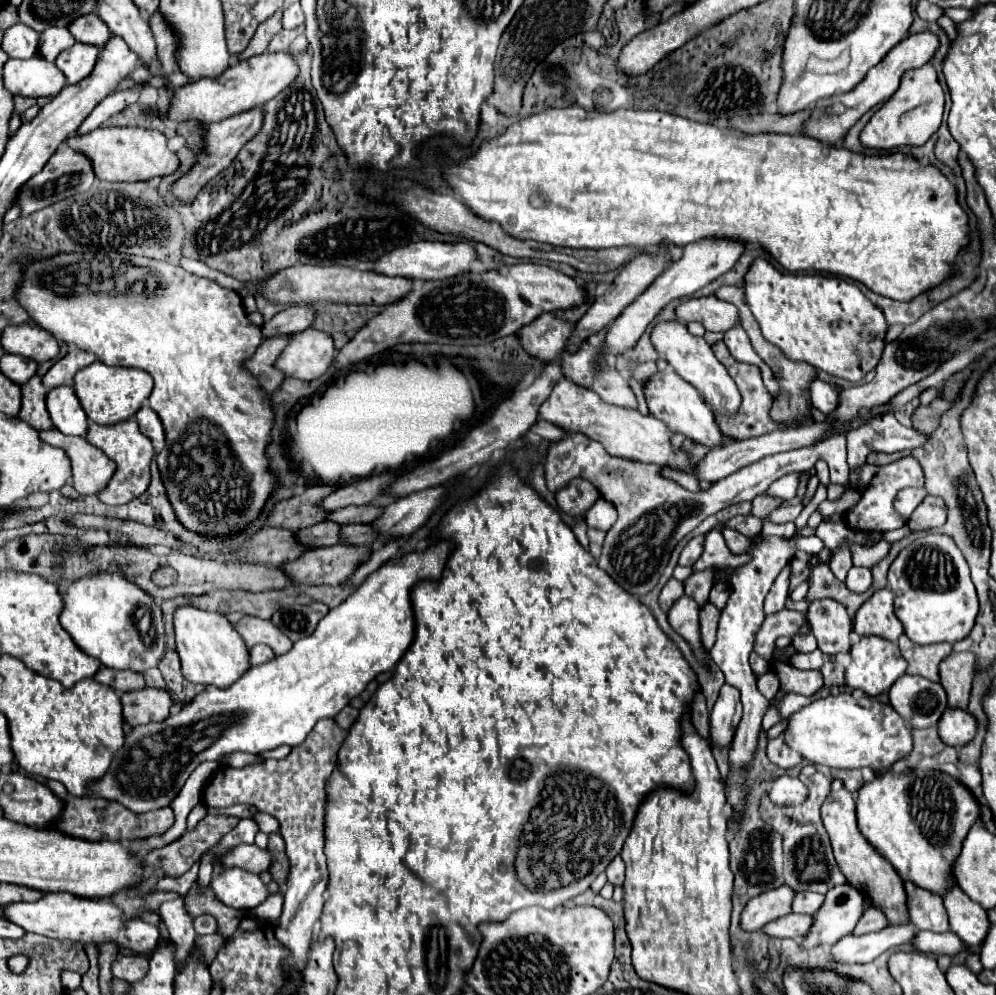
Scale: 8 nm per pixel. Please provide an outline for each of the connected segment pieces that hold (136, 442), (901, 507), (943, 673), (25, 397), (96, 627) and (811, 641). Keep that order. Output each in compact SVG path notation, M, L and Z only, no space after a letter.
M124 420L124 422L112 424L112 426L102 426L102 424L90 422L86 440L92 446L100 448L118 466L116 474L112 476L112 480L108 484L108 488L104 488L98 494L98 498L104 504L110 504L110 506L126 504L126 502L138 498L148 488L148 484L150 484L150 462L152 462L152 456L154 456L154 448L152 448L152 442L138 430L136 420Z
M904 488L898 492L898 496L894 500L894 508L898 510L898 514L908 518L926 496L928 496L926 488Z
M952 652L940 662L940 684L948 694L948 706L966 710L976 668L976 656L970 652Z
M32 376L32 380L22 386L22 410L18 416L38 432L54 428L46 410L46 388L40 376Z
M102 572L70 584L64 592L64 612L60 624L68 630L76 646L102 666L114 670L146 672L160 664L164 656L164 622L160 606L138 586L130 584L122 572Z
M812 634L800 636L798 640L794 640L794 650L796 650L796 652L804 652L804 654L816 650L816 638L814 638Z

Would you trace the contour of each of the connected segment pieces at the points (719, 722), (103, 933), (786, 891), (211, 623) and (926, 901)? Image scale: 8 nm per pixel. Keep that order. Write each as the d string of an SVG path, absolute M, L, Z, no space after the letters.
M724 684L720 688L718 700L710 716L710 742L718 746L730 746L736 726L740 722L740 716L742 716L740 692L738 688Z
M56 892L56 894L44 894L38 902L10 904L4 908L4 914L10 922L18 924L26 932L42 934L42 936L56 938L56 940L82 942L82 944L114 942L120 950L132 950L132 952L152 950L160 938L160 932L156 926L152 926L152 924L148 924L136 916L124 918L122 908L118 908L108 898L88 900L88 898L76 898L72 894Z
M780 886L776 890L768 890L768 892L752 898L742 912L742 928L760 930L768 922L790 914L794 896L796 896L796 892L792 888Z
M184 606L174 614L174 630L176 630L176 652L182 660L184 678L192 684L202 686L218 686L226 688L234 684L244 672L250 668L248 648L234 626L226 620L226 616L216 612L206 612L200 608Z
M906 882L906 894L908 894L910 920L916 924L918 930L948 932L948 914L942 906L940 896L922 890L912 882Z

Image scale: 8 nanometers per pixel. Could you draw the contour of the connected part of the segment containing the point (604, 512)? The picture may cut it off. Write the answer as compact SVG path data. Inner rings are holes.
M598 500L584 516L588 528L598 528L598 530L608 530L616 522L616 508L608 500Z

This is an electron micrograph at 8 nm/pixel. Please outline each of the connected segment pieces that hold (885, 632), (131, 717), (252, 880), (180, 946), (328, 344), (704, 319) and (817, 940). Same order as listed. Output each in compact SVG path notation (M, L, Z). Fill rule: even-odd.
M888 588L874 592L874 596L862 604L854 618L854 632L858 636L880 636L892 642L904 634L902 622L894 614L894 596Z
M144 688L122 694L122 716L134 728L148 722L166 720L170 714L170 692L158 688Z
M226 868L212 880L210 886L220 902L236 910L252 910L268 898L268 888L260 876L240 868Z
M170 900L160 906L160 916L164 918L164 924L168 926L170 940L176 944L176 966L184 962L188 952L194 946L194 920L184 908L184 900Z
M316 328L292 334L290 344L280 354L276 366L286 372L286 376L298 380L316 380L320 378L330 364L334 362L334 342L332 336Z
M716 296L690 298L676 308L680 322L700 322L706 332L728 332L740 324L740 314L734 304L728 304Z
M842 884L832 888L826 894L822 908L814 914L814 926L802 940L804 948L814 948L818 944L832 946L840 938L852 934L856 922L864 914L864 908L870 906L864 890Z

